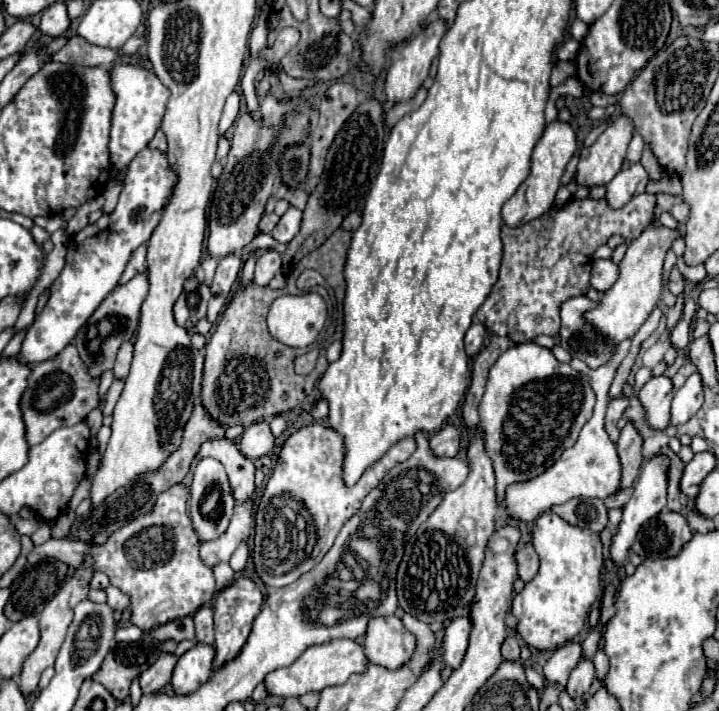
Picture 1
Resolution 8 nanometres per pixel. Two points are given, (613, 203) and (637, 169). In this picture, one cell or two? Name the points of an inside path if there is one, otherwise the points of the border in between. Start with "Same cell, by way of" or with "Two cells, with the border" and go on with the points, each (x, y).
Same cell, by way of (621, 185)

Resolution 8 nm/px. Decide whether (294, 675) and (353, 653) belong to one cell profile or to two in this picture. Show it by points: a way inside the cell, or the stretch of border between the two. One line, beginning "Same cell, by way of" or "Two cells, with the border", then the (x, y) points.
Same cell, by way of (324, 660)

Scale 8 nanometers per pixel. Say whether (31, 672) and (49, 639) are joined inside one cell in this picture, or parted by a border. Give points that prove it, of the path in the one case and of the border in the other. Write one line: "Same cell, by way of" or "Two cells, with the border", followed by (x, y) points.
Same cell, by way of (40, 654)

